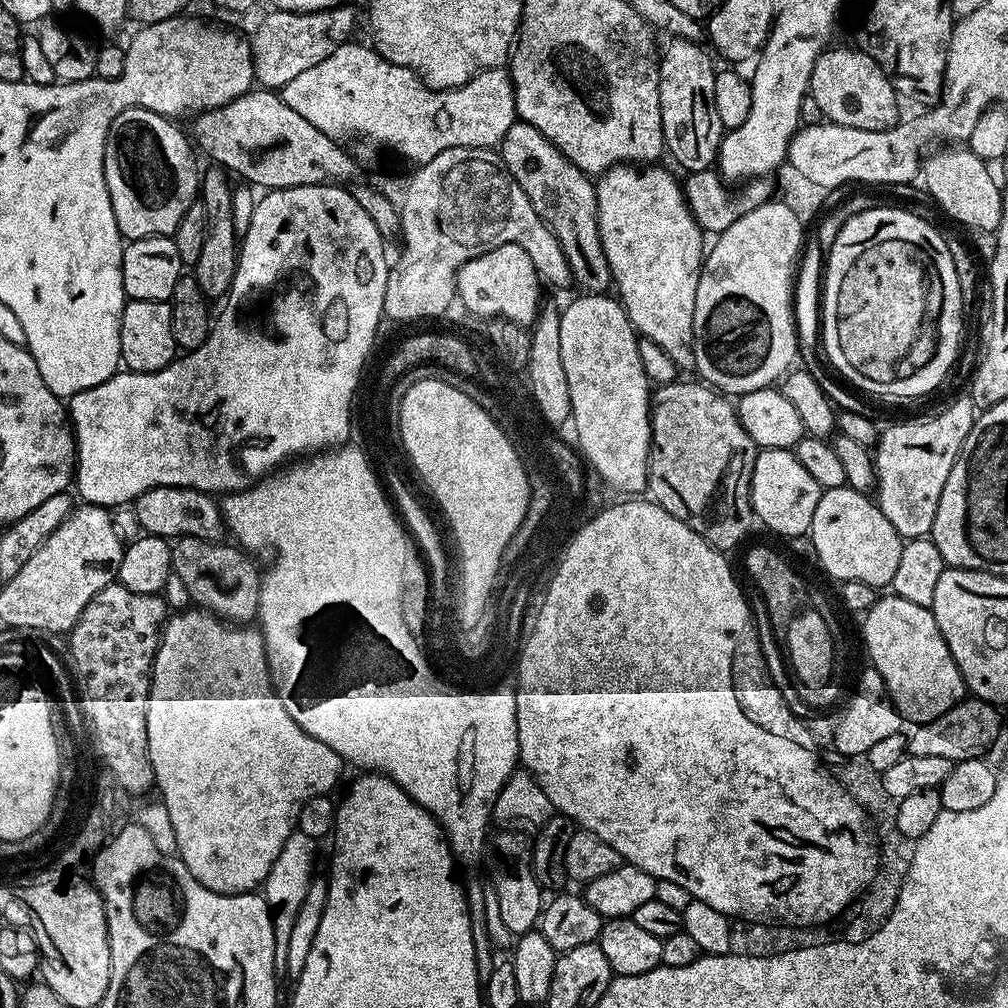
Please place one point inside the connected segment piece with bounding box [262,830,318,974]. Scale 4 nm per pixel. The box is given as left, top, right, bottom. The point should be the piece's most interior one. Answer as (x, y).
(284, 889)

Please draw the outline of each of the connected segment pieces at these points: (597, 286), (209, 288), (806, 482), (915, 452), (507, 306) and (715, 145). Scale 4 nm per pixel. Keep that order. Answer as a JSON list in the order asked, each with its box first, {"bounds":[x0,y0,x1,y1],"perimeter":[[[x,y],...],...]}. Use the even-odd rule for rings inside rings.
[{"bounds":[498,122,613,294],"perimeter":[[[523,122],[513,123],[512,128],[506,130],[506,134],[498,146],[498,151],[504,168],[514,178],[514,182],[518,182],[518,186],[522,186],[522,194],[526,194],[526,198],[530,198],[530,206],[534,206],[538,218],[542,218],[542,222],[552,231],[554,238],[558,238],[568,259],[568,265],[572,267],[575,283],[577,285],[580,283],[584,287],[581,289],[588,294],[607,293],[613,287],[612,271],[606,262],[606,254],[602,250],[602,238],[596,217],[596,185],[590,179],[589,173],[578,170],[578,166],[571,164],[550,143],[546,134],[534,130]]]},{"bounds":[194,166,240,298],"perimeter":[[[219,166],[209,167],[209,172],[203,173],[198,193],[199,203],[206,206],[208,221],[206,222],[206,242],[202,242],[202,254],[198,254],[198,262],[194,265],[194,275],[198,286],[209,298],[227,297],[234,282],[236,261],[240,259],[238,234],[232,221],[232,189],[229,173]]]},{"bounds":[750,448,821,536],"perimeter":[[[762,448],[757,451],[750,498],[757,521],[780,536],[800,536],[809,531],[814,510],[820,501],[821,488],[809,472],[798,462],[795,451],[787,448]]]},{"bounds":[874,395,978,540],"perimeter":[[[971,395],[960,396],[941,416],[932,416],[923,424],[912,420],[909,424],[892,424],[879,433],[874,445],[874,463],[876,466],[876,487],[874,499],[880,505],[882,514],[890,518],[890,526],[898,530],[904,540],[918,540],[927,537],[934,526],[934,514],[938,514],[938,502],[942,498],[942,486],[950,478],[950,470],[970,434],[973,422],[976,421],[978,409],[972,402]]]},{"bounds":[456,244,542,326],"perimeter":[[[503,244],[473,260],[467,260],[456,273],[456,295],[462,298],[466,310],[473,317],[504,317],[523,326],[536,323],[540,315],[542,281],[530,254],[517,244]]]},{"bounds":[660,38,725,173],"perimeter":[[[679,38],[673,39],[673,43],[668,49],[663,49],[662,59],[660,62],[660,105],[662,106],[662,134],[664,135],[664,146],[667,155],[673,156],[678,163],[684,167],[685,173],[689,172],[706,172],[709,171],[716,164],[716,155],[720,152],[720,139],[724,136],[725,129],[722,126],[722,122],[718,118],[718,106],[714,106],[714,88],[716,82],[716,74],[718,71],[717,65],[712,65],[712,60],[703,51],[705,50],[701,45],[690,42],[689,40],[681,40]]]}]

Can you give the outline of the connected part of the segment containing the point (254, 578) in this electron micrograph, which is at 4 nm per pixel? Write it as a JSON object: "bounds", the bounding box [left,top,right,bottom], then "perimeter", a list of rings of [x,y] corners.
{"bounds":[172,537,261,622],"perimeter":[[[179,537],[172,544],[172,570],[182,578],[192,604],[229,622],[252,622],[260,611],[261,569],[235,543]]]}

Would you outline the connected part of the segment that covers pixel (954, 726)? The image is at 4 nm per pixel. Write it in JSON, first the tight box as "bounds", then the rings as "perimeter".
{"bounds":[907,698,1000,761],"perimeter":[[[965,698],[946,710],[938,718],[934,718],[925,724],[915,725],[908,736],[907,755],[936,755],[941,758],[950,758],[952,761],[975,760],[983,757],[984,752],[988,752],[996,744],[996,739],[1000,736],[1000,712],[997,705],[977,700],[975,698]]]}

